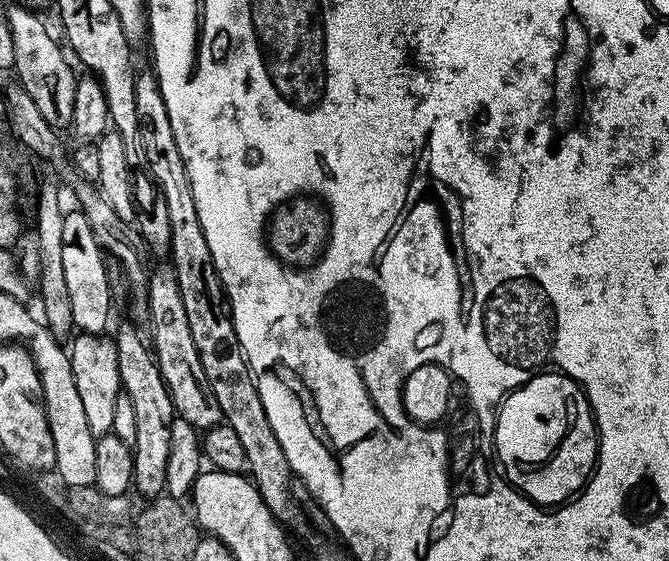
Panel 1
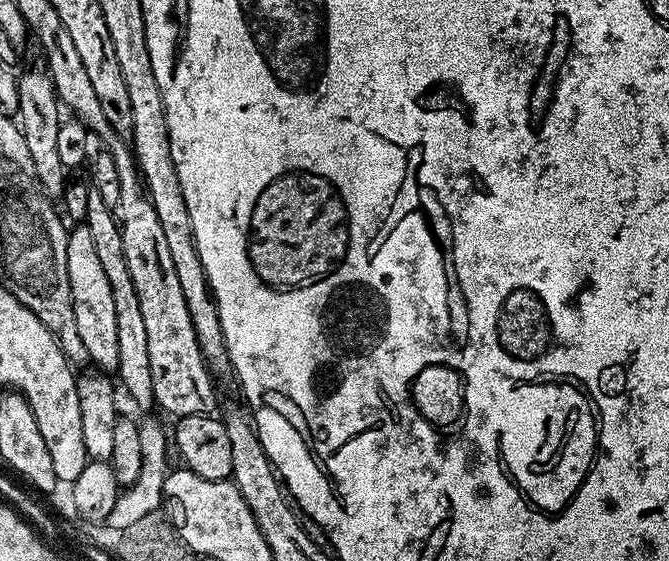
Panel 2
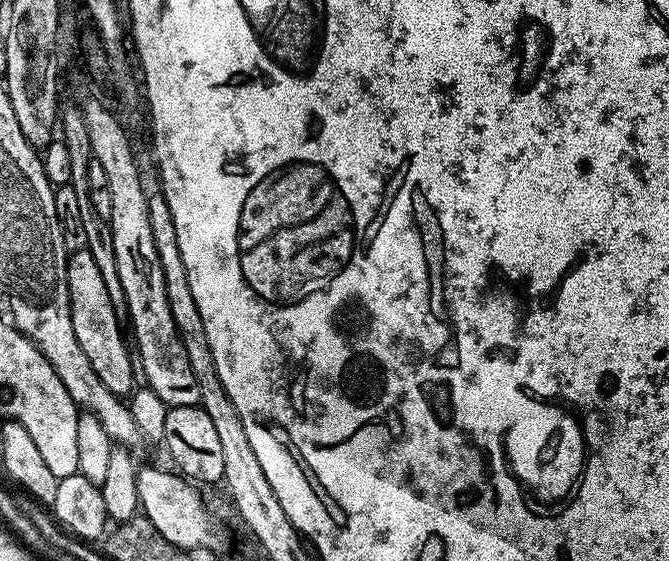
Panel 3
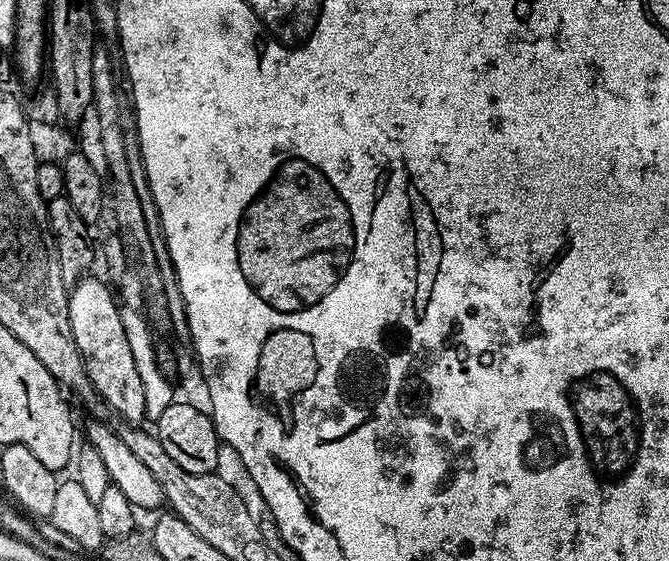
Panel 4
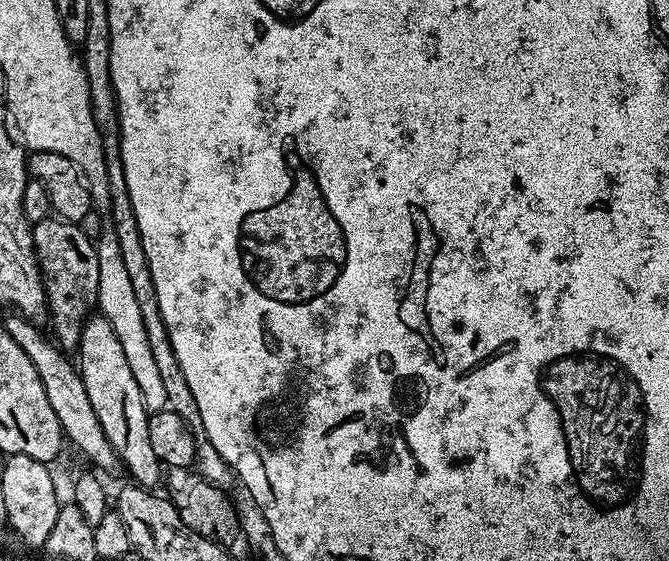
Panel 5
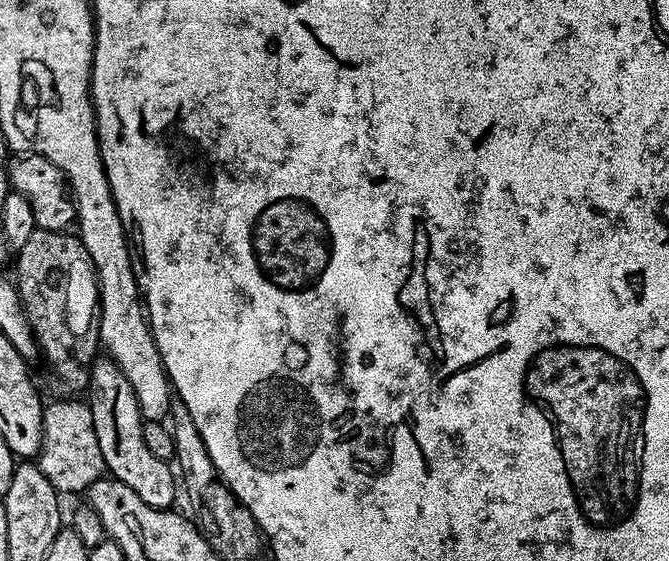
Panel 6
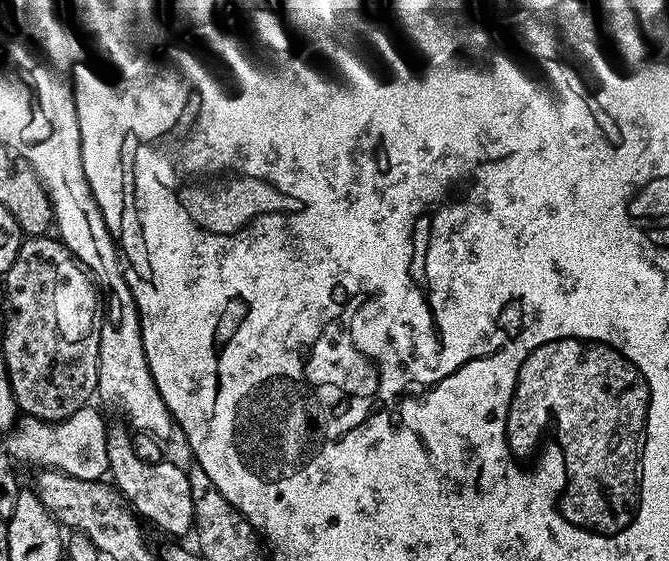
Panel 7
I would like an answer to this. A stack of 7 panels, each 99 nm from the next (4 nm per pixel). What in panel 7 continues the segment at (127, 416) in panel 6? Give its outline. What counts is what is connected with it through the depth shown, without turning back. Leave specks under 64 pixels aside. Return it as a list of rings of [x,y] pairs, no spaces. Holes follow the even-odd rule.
[[[127,427],[107,429],[106,451],[109,455],[108,471],[110,480],[118,489],[125,501],[134,509],[137,517],[149,520],[156,528],[169,532],[169,537],[184,538],[193,531],[196,515],[194,514],[194,502],[190,498],[190,482],[188,473],[182,467],[171,468],[168,462],[151,464],[142,462],[138,454],[134,454],[132,438]]]

